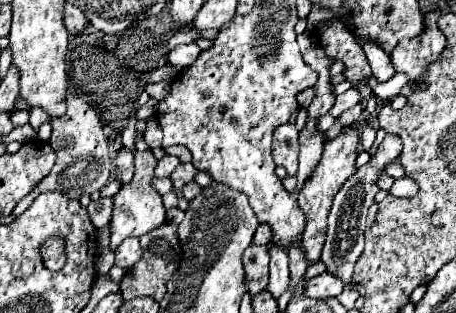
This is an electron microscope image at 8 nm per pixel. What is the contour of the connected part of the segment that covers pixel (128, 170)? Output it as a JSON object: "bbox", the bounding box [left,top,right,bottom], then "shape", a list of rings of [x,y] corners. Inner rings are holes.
{"bbox":[115,148,133,182],"shape":[[[121,148],[119,152],[117,152],[117,158],[115,158],[115,164],[117,164],[117,168],[115,168],[115,178],[119,180],[119,182],[127,182],[127,180],[131,180],[131,176],[133,176],[133,152],[129,150],[129,148]]]}

